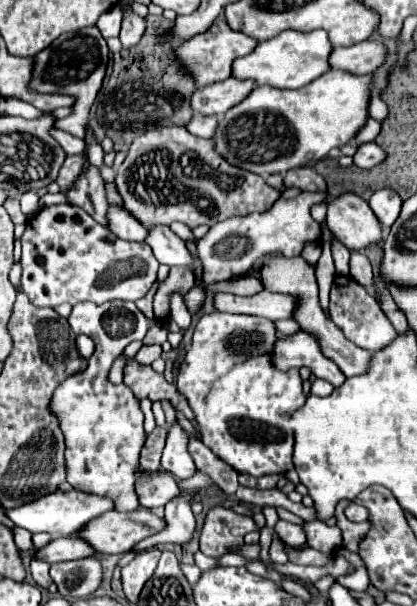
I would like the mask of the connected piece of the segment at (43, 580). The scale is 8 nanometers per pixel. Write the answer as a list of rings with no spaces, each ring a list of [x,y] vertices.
[[[32,559],[32,563],[30,563],[30,573],[32,573],[32,579],[36,581],[36,585],[48,587],[48,585],[52,583],[52,579],[50,579],[50,575],[48,575],[48,569],[50,569],[48,563],[44,563],[44,561],[34,561],[34,559]]]

